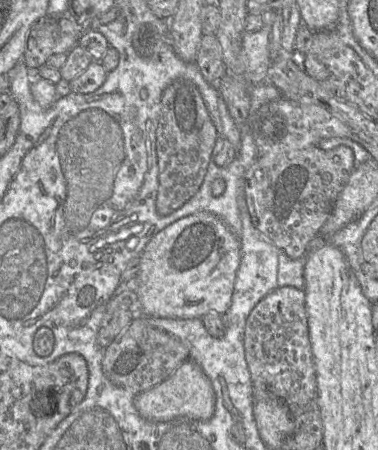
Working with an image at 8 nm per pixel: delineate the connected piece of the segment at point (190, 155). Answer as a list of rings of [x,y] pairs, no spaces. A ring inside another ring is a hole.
[[[184,78],[175,79],[162,93],[156,128],[159,169],[156,210],[160,215],[172,213],[197,193],[218,137],[216,126],[197,86]]]

